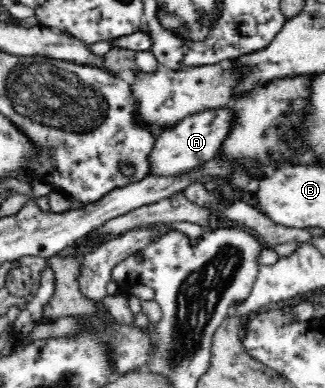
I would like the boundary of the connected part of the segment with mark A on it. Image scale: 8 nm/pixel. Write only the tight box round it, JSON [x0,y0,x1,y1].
[147,108,232,178]

